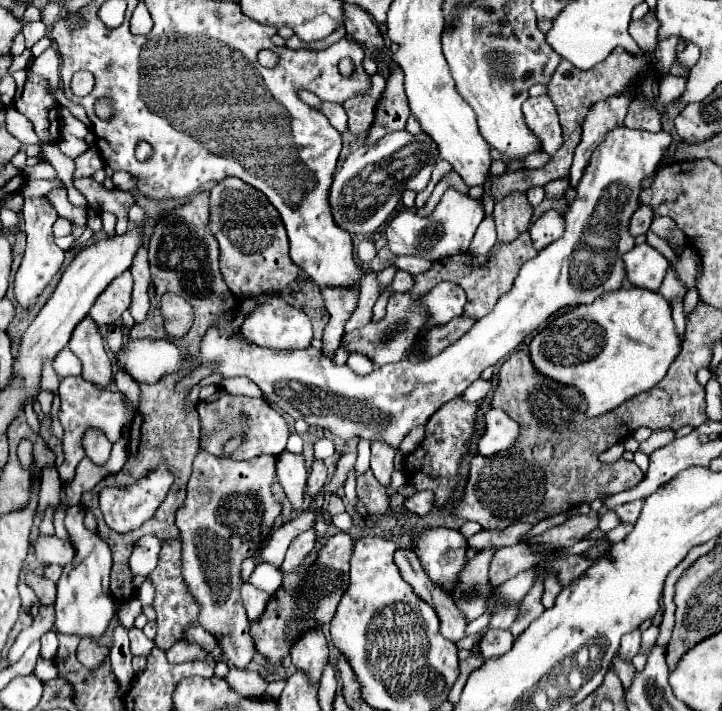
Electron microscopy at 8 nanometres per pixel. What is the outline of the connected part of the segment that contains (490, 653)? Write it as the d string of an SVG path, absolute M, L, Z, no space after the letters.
M491 628L491 630L483 636L479 650L481 650L481 656L483 656L483 658L499 658L499 656L503 656L507 650L511 650L513 642L515 642L515 638L513 638L513 634L511 634L509 630L493 630L493 628Z

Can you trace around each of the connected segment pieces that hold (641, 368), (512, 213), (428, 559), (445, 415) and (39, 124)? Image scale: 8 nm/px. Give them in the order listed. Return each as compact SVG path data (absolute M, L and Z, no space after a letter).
M619 288L613 292L605 292L599 300L591 304L579 304L569 312L551 320L529 344L529 356L539 374L567 384L579 390L583 400L587 402L587 416L601 416L635 394L651 390L655 384L663 380L671 362L681 350L681 340L675 334L675 324L671 320L671 306L659 294L645 288Z
M511 192L495 204L493 216L497 224L497 240L507 242L515 240L515 236L529 228L533 218L533 206L523 192Z
M433 528L425 530L415 540L415 552L427 572L427 576L439 584L445 592L451 592L457 584L459 572L465 566L467 542L457 530Z
M461 398L443 404L443 408L439 408L439 412L435 412L435 416L431 416L431 420L427 422L425 440L405 460L407 482L417 486L417 490L433 490L437 506L443 506L453 496L453 488L457 486L457 476L459 476L461 454L467 450L467 442L475 432L473 422L477 406L479 402L463 402Z
M25 72L25 82L15 94L15 108L33 124L35 134L43 142L57 142L59 120L53 118L61 106L47 92L47 80Z

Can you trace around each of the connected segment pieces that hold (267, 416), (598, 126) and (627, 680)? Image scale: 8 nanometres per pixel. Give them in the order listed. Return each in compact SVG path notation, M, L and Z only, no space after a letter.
M217 388L215 394L211 394L207 400L199 402L199 416L201 416L201 448L207 450L213 456L221 456L223 444L241 434L244 436L243 446L231 454L235 460L255 458L261 454L273 454L279 456L285 450L287 438L289 438L289 424L283 418L283 414L269 404L263 396L261 398L247 398L247 396L235 396L229 394L225 388Z
M613 96L605 102L599 102L591 108L591 112L587 114L587 120L583 122L583 136L579 146L575 148L575 158L573 158L573 166L571 166L571 188L577 188L583 170L589 164L589 158L593 154L593 150L605 140L607 132L613 130L615 126L623 124L623 118L627 114L631 96Z
M615 656L615 658L613 658L613 668L615 668L619 680L623 682L623 686L625 686L625 688L631 686L631 680L633 680L633 674L635 674L633 664L631 664L631 662L623 662L619 656Z

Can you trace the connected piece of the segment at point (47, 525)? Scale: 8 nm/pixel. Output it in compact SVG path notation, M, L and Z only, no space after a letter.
M49 507L47 508L46 514L39 526L39 532L42 536L51 536L55 534L52 520L53 520L53 512L52 509Z

